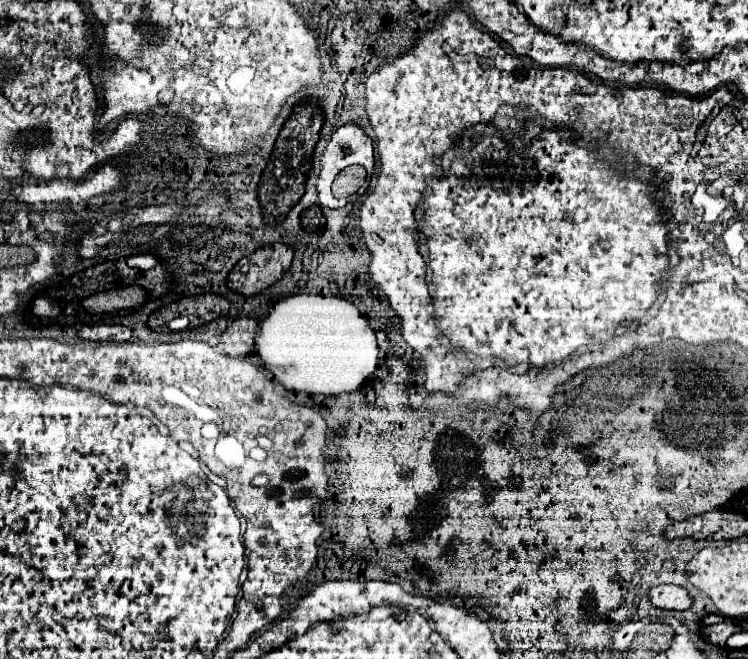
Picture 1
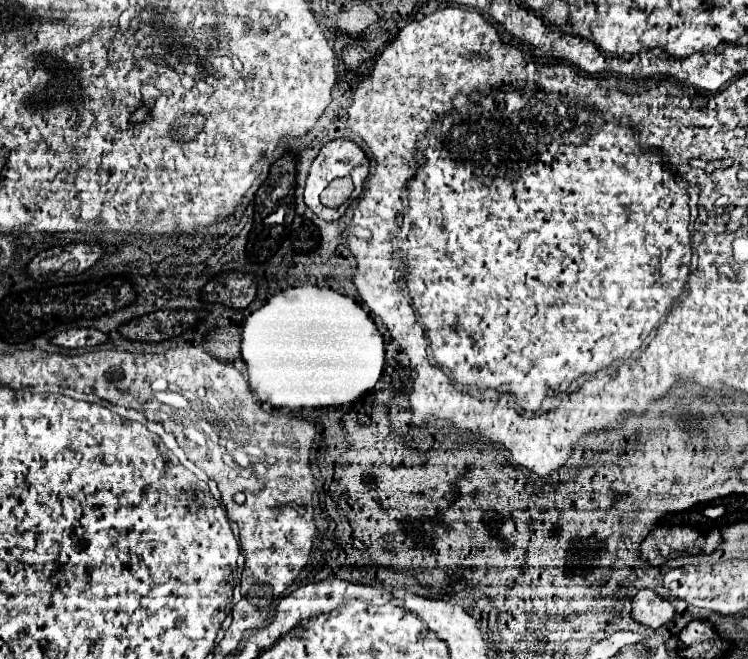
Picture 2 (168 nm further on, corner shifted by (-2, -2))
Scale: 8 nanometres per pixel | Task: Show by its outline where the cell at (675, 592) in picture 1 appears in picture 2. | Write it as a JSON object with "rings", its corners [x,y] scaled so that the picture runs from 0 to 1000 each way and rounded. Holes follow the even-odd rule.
{"rings":[[[856,895],[845,907],[845,938],[856,947],[869,950],[872,956],[893,947],[904,935],[904,923],[896,910],[874,901],[874,895]]]}

